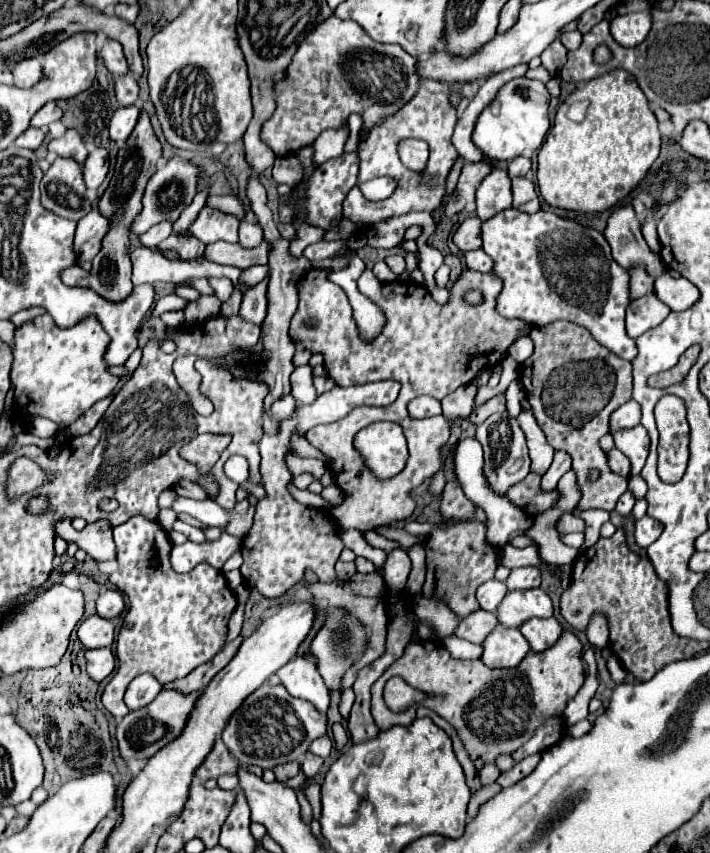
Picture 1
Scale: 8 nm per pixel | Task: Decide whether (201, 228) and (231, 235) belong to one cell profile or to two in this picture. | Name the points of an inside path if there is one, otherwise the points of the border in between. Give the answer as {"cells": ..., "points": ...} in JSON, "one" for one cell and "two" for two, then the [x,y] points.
{"cells":"one","points":[[216,228]]}

